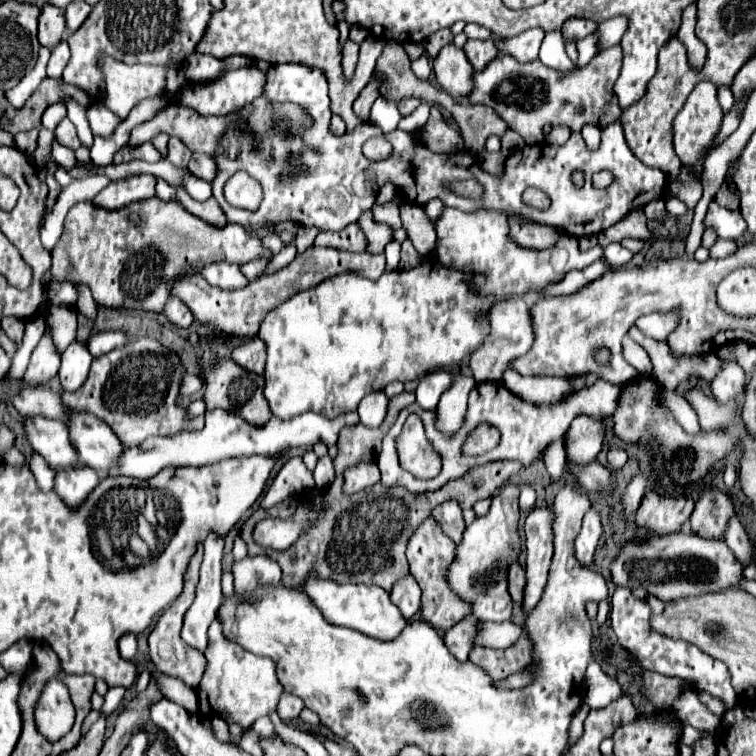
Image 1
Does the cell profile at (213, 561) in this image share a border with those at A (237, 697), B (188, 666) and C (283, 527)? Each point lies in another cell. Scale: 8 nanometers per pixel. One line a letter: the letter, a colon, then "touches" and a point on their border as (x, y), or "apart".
A: touches (207, 634)
B: touches (191, 605)
C: apart

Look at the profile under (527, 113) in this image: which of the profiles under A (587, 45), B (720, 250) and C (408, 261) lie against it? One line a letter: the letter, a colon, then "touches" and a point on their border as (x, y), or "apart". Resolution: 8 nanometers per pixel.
A: touches (590, 61)
B: apart
C: apart

